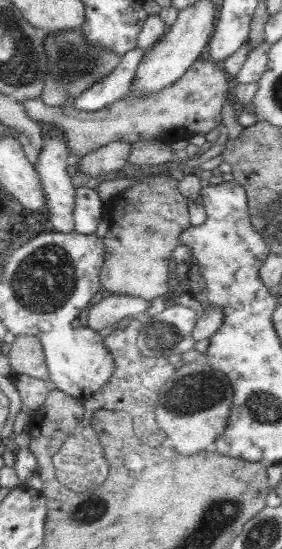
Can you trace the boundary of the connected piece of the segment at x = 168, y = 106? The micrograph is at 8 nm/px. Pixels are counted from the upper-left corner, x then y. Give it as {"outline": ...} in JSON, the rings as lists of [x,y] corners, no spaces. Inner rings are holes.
{"outline":[[[196,60],[186,73],[174,85],[165,87],[148,97],[135,97],[127,94],[122,100],[97,110],[79,110],[67,106],[50,107],[42,99],[34,98],[20,101],[27,114],[40,123],[48,123],[61,127],[66,144],[73,160],[104,147],[113,141],[124,140],[134,143],[142,140],[162,139],[164,143],[172,143],[178,139],[190,139],[193,135],[205,135],[221,124],[220,111],[224,103],[233,104],[230,77],[226,77],[221,63]]]}

